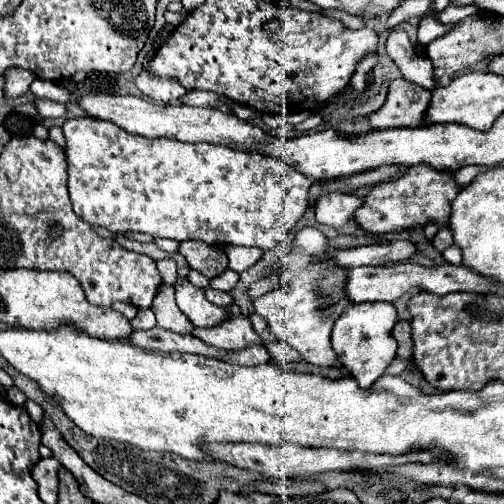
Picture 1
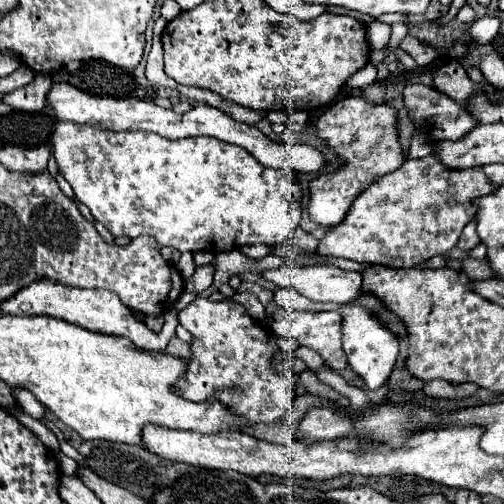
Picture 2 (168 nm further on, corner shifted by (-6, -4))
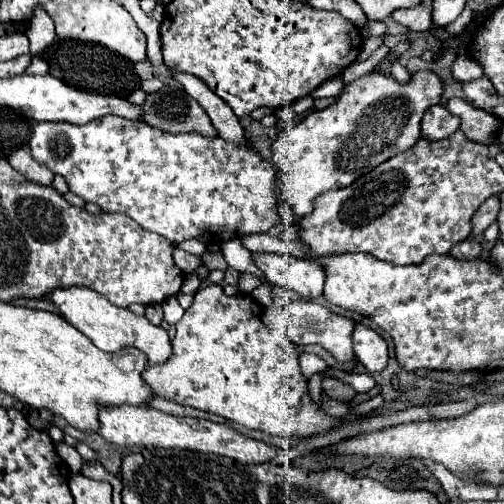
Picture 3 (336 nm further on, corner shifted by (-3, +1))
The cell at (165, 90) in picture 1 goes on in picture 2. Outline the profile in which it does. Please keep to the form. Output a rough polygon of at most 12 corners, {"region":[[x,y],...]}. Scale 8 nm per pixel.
{"region":[[154,36],[146,62],[150,84],[176,90],[176,82],[164,72],[162,42]]}

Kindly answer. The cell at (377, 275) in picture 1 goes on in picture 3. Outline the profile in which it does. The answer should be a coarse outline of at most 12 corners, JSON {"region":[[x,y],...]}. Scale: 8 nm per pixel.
{"region":[[251,253],[269,283],[305,299],[323,295],[319,263],[275,253]]}

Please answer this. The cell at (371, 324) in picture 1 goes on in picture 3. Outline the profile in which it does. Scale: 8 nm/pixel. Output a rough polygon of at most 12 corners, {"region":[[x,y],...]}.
{"region":[[363,323],[353,331],[357,361],[379,373],[387,367],[387,341]]}

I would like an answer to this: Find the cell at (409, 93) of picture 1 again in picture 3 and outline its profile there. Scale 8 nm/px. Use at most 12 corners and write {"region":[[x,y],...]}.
{"region":[[447,101],[461,117],[459,129],[467,139],[491,147],[495,115],[475,109],[467,101]]}

